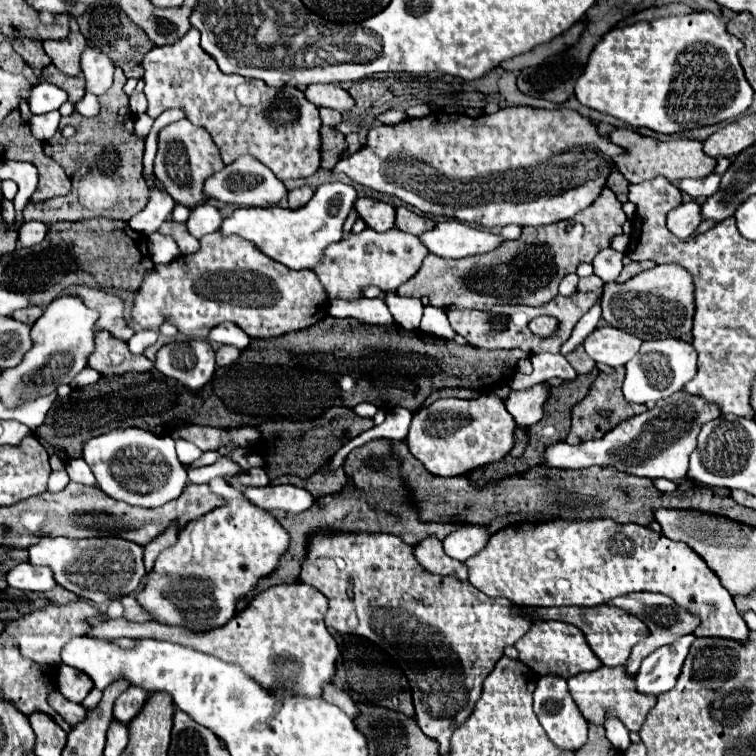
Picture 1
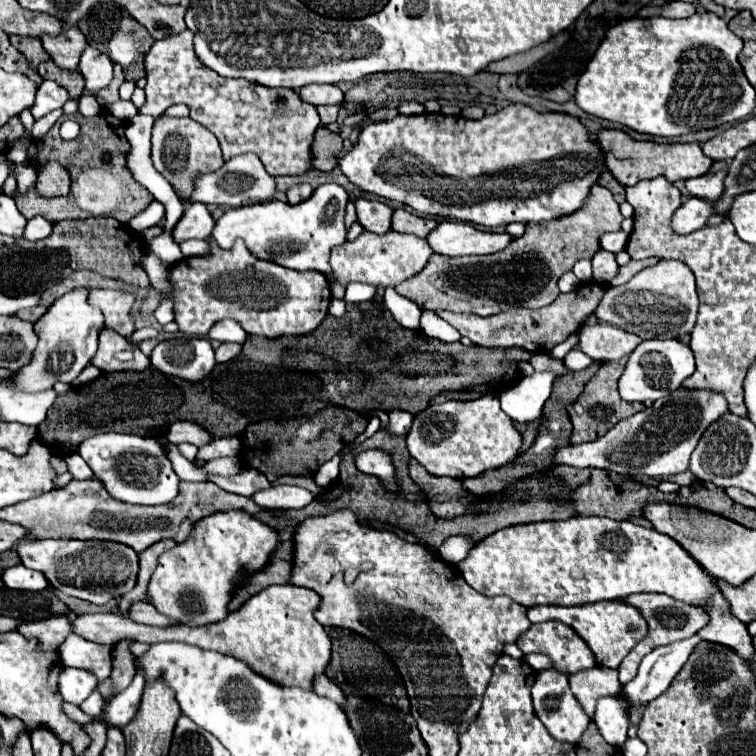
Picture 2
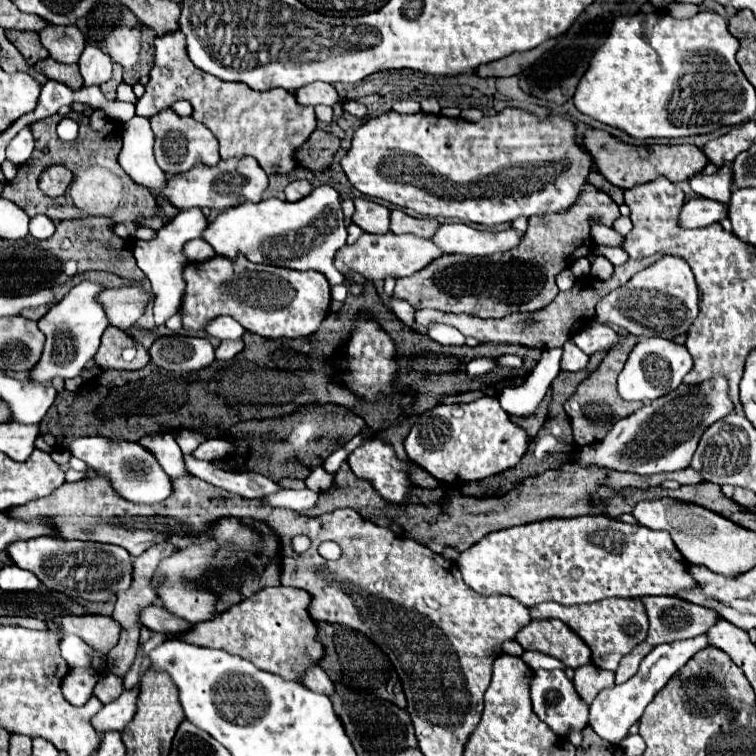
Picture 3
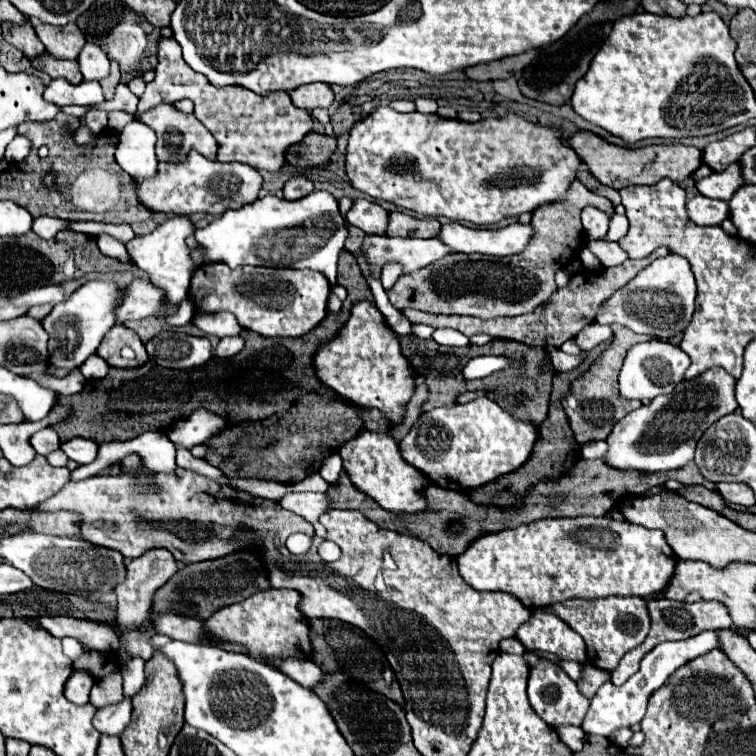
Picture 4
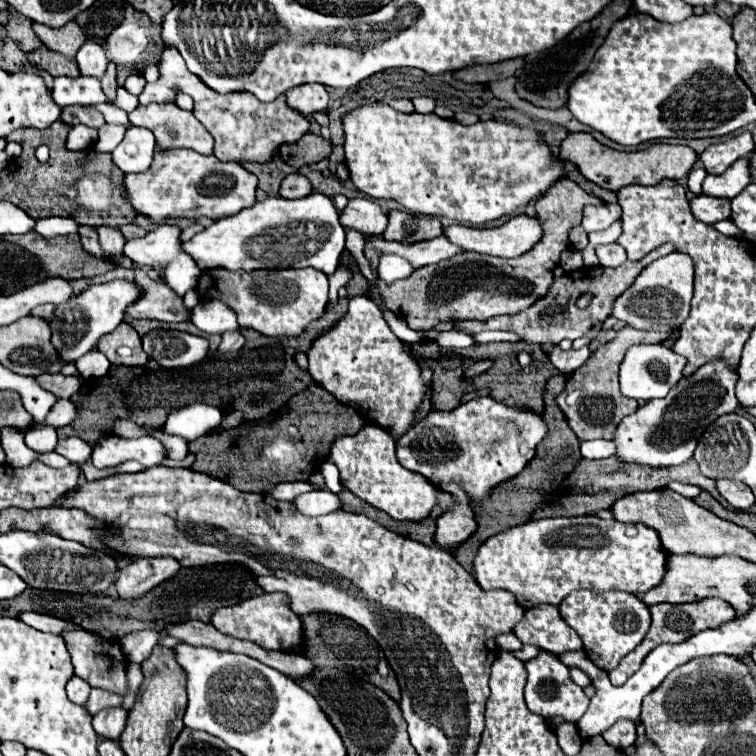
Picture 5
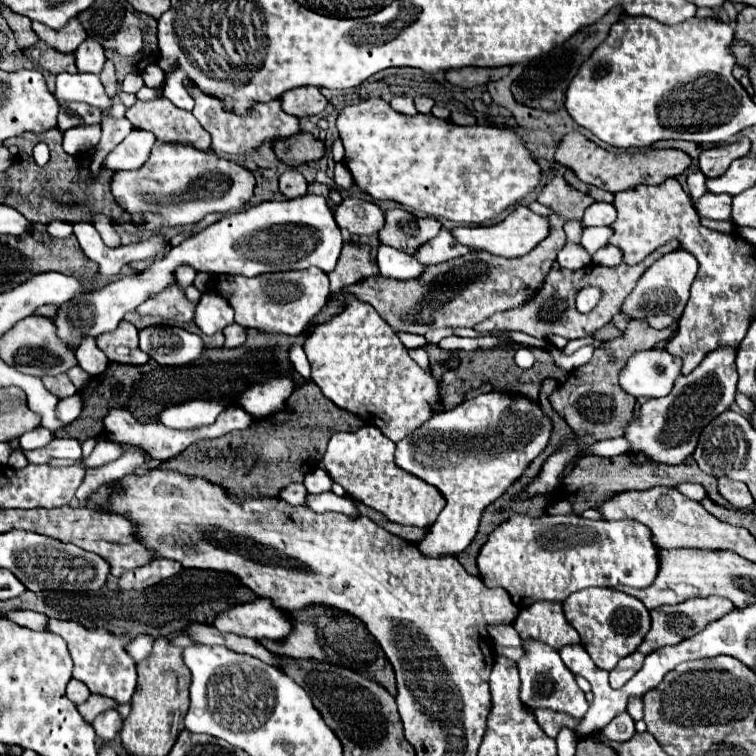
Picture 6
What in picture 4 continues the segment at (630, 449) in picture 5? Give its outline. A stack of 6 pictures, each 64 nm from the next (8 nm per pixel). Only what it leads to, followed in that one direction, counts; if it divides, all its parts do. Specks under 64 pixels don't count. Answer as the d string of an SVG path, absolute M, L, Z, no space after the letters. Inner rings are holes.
M720 368L706 370L700 374L700 378L680 382L672 394L654 398L650 404L630 412L614 426L606 440L610 448L604 460L620 470L636 468L642 472L676 470L686 466L690 460L694 460L694 448L704 430L708 430L722 416L738 410L734 384L736 380Z

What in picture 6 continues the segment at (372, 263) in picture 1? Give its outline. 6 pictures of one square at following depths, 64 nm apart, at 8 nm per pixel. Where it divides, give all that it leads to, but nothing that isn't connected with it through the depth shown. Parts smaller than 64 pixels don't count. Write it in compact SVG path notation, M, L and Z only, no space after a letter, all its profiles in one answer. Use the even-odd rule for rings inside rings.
M442 228L440 234L436 238L432 238L432 242L426 242L418 250L416 260L420 260L422 264L440 264L440 262L448 262L452 258L460 258L468 252L470 252L468 246L456 242L456 238L452 238L452 232L448 228Z

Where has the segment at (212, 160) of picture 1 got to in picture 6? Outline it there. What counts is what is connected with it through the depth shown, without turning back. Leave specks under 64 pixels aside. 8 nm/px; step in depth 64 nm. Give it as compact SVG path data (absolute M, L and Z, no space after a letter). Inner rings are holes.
M166 98L158 100L136 100L128 110L126 118L134 128L152 132L160 142L190 144L198 150L210 148L210 134L200 126L192 112L172 106Z

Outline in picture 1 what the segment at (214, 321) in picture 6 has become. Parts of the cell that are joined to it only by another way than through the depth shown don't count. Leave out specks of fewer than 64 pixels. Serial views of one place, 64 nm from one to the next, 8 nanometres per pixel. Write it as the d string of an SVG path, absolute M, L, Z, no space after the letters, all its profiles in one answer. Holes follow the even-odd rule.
M222 322L220 326L212 328L208 340L212 342L218 342L218 344L232 344L236 346L238 350L244 350L248 348L250 344L250 338L244 334L244 330L240 330L234 322Z

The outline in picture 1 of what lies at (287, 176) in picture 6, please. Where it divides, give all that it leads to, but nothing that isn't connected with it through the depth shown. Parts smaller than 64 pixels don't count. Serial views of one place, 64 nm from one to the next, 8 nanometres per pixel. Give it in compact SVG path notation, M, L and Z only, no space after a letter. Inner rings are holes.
M302 186L302 188L294 188L288 192L288 204L292 210L304 206L308 200L312 198L312 188L310 186Z

